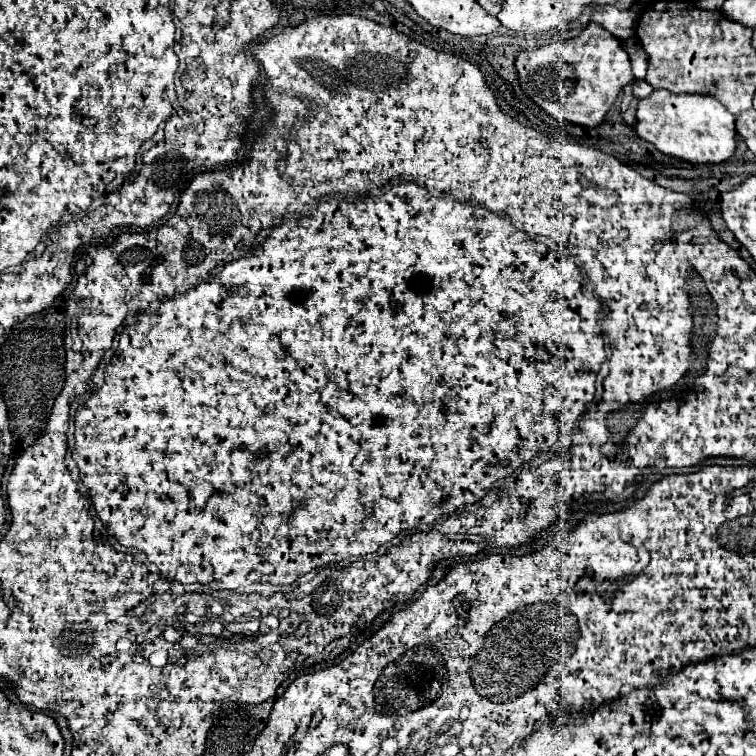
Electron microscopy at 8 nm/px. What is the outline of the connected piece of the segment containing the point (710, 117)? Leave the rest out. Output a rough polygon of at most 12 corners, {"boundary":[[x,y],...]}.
{"boundary":[[654,90],[634,130],[662,154],[720,164],[734,116],[712,96]]}

